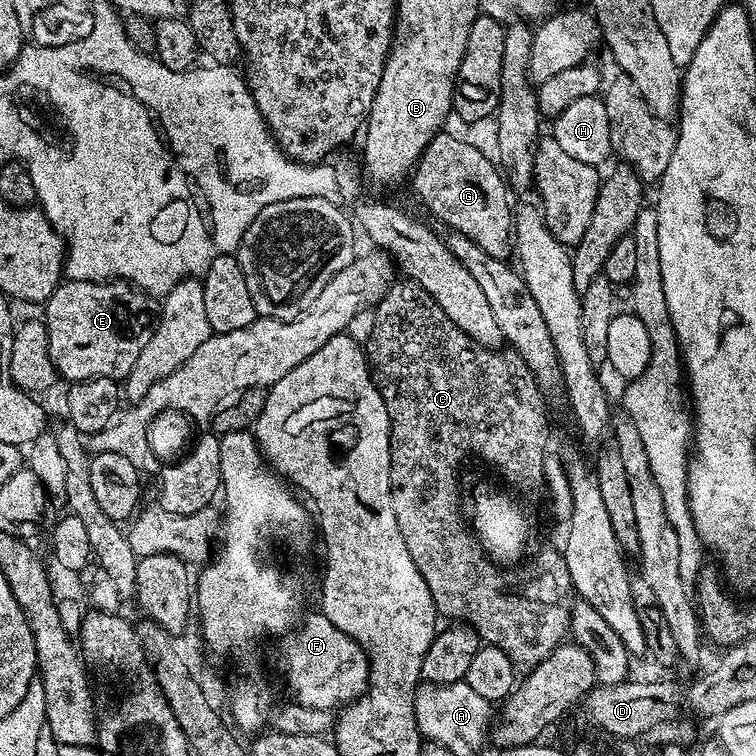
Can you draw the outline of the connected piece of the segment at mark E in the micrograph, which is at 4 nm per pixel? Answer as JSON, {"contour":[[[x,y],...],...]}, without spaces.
{"contour":[[[65,279],[50,294],[50,298],[43,301],[42,319],[44,321],[44,329],[46,330],[46,338],[48,339],[48,358],[52,363],[53,369],[58,373],[61,372],[65,376],[65,381],[75,382],[77,380],[89,380],[90,378],[110,378],[111,380],[120,382],[125,376],[130,374],[130,370],[134,366],[134,362],[138,360],[138,354],[142,352],[142,346],[146,346],[146,342],[152,333],[154,316],[148,313],[149,297],[145,293],[137,290],[133,285],[127,282],[101,282],[99,280],[69,280]]]}

